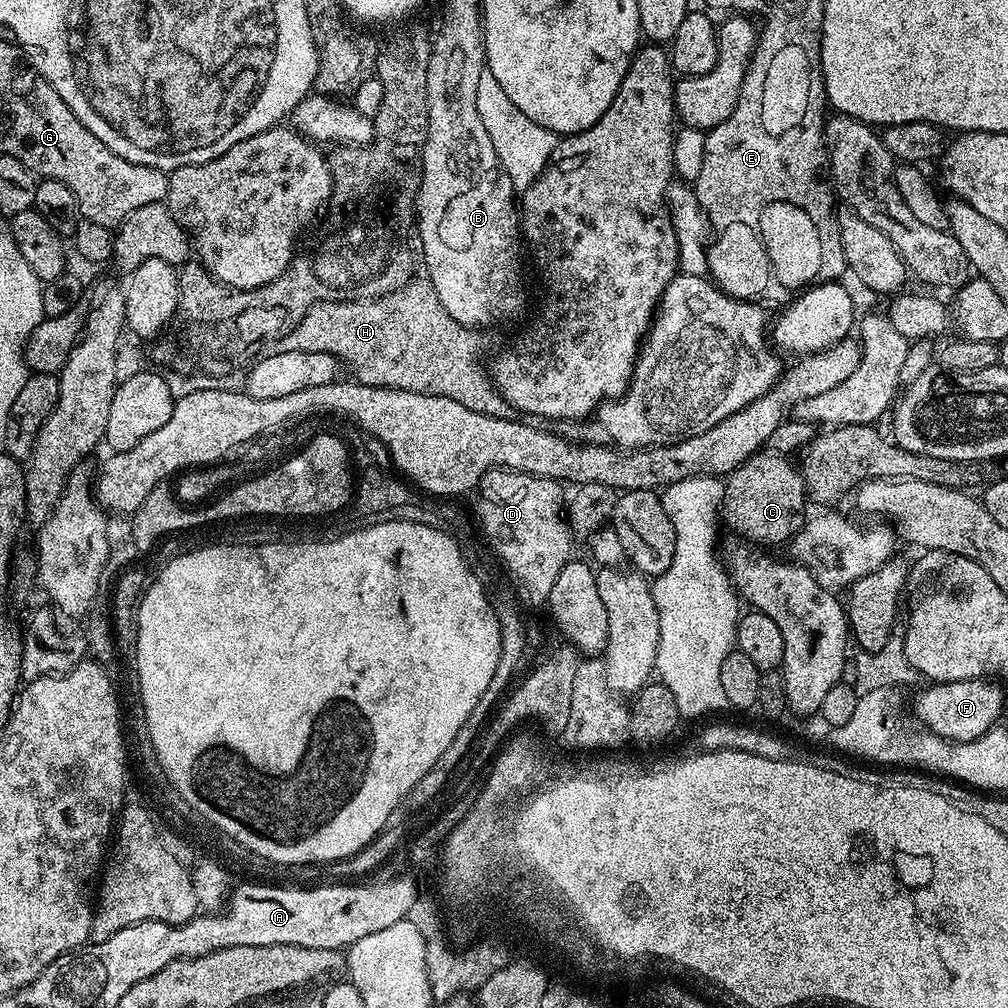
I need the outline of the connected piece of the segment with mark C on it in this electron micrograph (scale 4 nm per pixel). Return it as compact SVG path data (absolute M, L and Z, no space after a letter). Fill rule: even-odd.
M761 450L756 452L750 459L746 462L742 462L738 467L732 472L728 473L726 479L724 480L724 506L722 509L722 524L729 528L736 536L741 536L741 541L747 542L752 546L768 546L764 544L780 544L783 542L791 541L792 537L795 536L797 530L804 525L806 519L806 511L804 512L804 500L806 501L806 489L804 486L804 477L802 475L801 469L796 468L791 464L789 457L787 455L778 452L769 452L767 450Z

